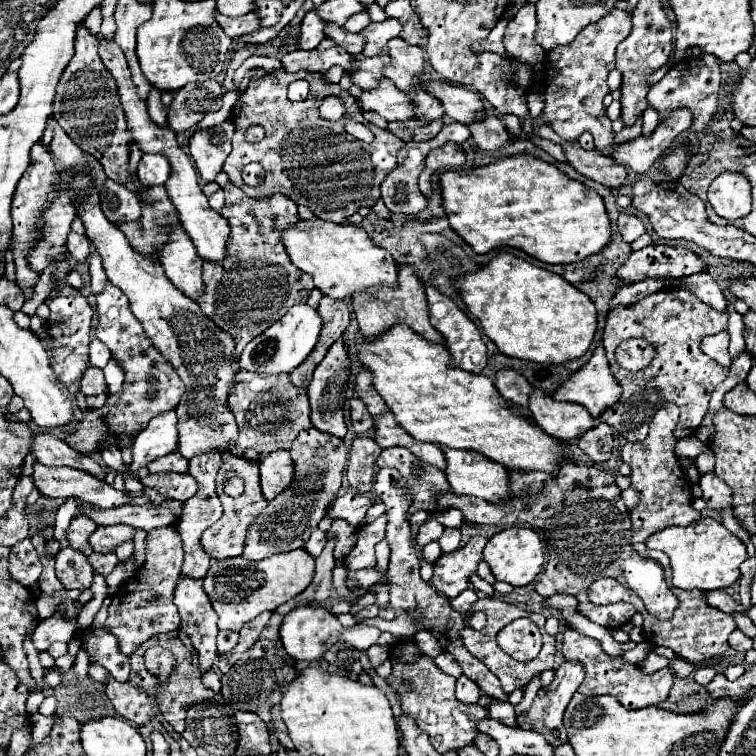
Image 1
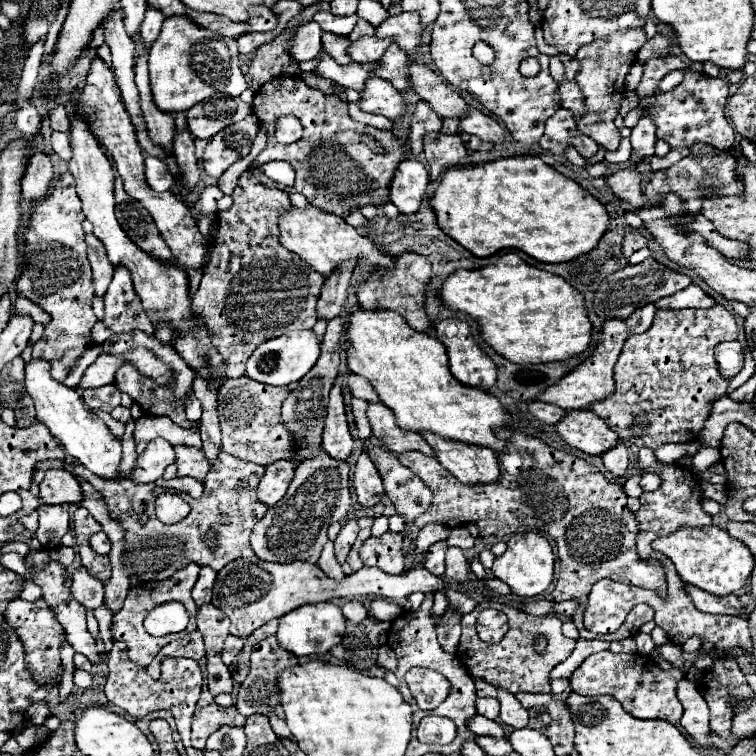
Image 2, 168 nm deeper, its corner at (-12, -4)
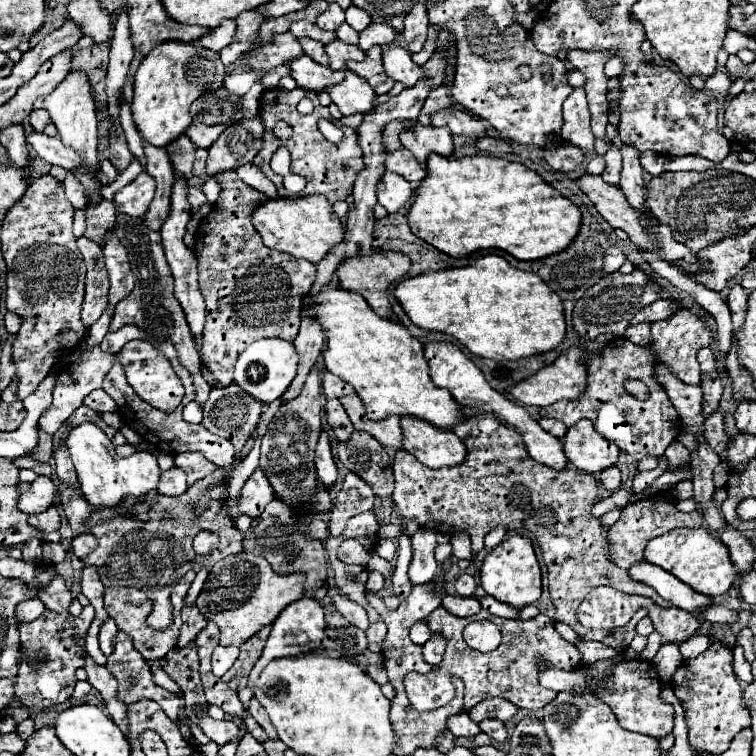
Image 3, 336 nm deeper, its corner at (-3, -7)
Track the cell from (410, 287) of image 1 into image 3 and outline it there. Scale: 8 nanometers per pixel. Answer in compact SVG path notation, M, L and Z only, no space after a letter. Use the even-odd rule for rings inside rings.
M379 251L379 253L371 253L365 257L351 257L347 259L343 265L339 265L337 269L337 277L339 277L339 285L347 291L355 291L359 295L365 297L365 301L371 305L371 309L385 319L393 319L393 307L389 303L389 287L393 287L395 283L403 281L407 271L411 269L411 259L405 253L399 251Z

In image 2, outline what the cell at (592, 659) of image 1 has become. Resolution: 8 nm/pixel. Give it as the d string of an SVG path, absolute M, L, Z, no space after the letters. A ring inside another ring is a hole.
M598 652L582 662L582 666L572 674L570 686L574 692L586 696L610 694L614 696L626 712L640 720L668 720L678 724L682 718L682 704L676 698L676 684L684 678L684 674L676 668L660 670L658 664L650 656L640 654L612 654Z

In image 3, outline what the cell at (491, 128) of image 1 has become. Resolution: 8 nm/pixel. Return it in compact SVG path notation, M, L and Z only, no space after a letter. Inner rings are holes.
M449 107L449 109L443 109L443 111L435 113L435 115L431 115L431 123L435 127L449 127L453 135L475 137L475 139L487 135L483 121L473 117L471 113L465 113L459 107Z

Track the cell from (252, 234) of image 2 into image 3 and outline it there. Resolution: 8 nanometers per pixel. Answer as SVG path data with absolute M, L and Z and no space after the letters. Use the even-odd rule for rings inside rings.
M235 171L217 173L215 179L221 183L221 195L213 205L213 211L201 219L195 231L195 257L199 261L199 289L205 297L207 305L207 321L203 327L203 343L201 343L201 359L207 371L211 371L213 379L219 385L233 383L233 367L241 351L247 349L255 339L263 337L279 337L285 341L293 341L299 323L301 323L301 307L307 297L313 281L315 281L315 265L295 259L291 255L283 255L279 251L271 251L259 239L251 223L251 215L261 201L265 201L265 193L249 187L243 179L237 177Z

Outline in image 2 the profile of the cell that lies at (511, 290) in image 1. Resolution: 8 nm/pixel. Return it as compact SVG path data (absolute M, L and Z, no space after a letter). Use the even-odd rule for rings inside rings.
M506 252L496 262L476 268L476 270L464 270L464 268L454 270L442 282L440 300L446 308L472 316L480 326L482 340L490 348L494 348L500 356L516 364L540 364L540 362L568 360L584 352L590 344L592 324L586 316L584 296L580 296L580 292L568 286L564 278L526 264L516 252Z

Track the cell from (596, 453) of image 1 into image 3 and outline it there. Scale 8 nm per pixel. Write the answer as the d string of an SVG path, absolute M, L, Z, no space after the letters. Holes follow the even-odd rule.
M607 467L605 471L599 473L599 479L601 479L603 487L609 491L615 491L621 487L621 471L617 467Z

